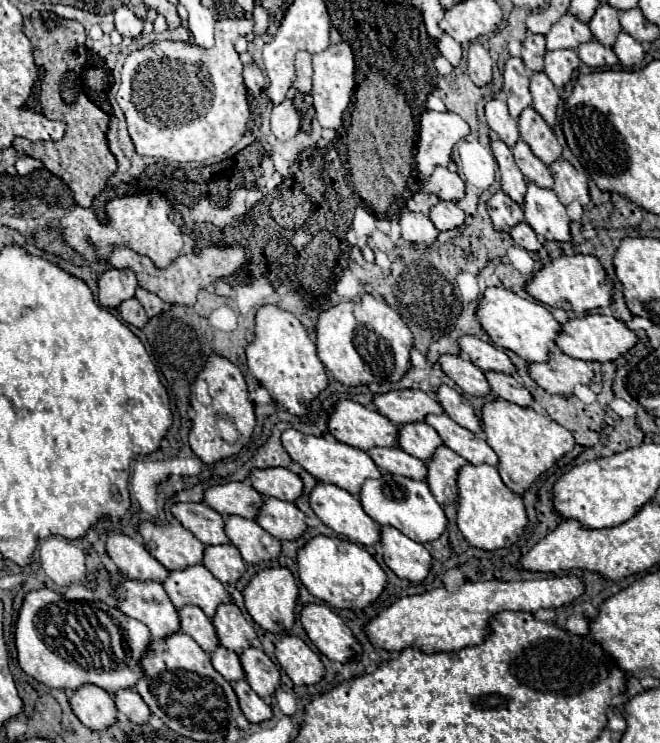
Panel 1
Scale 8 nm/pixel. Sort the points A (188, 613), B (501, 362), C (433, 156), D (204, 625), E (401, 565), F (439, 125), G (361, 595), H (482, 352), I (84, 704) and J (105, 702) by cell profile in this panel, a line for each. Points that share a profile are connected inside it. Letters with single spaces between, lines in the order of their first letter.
A D
B H
C F
E
G
I J

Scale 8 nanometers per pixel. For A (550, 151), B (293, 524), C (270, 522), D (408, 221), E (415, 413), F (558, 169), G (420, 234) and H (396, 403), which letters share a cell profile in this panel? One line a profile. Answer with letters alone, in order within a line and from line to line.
A
B C
D G
E H
F

